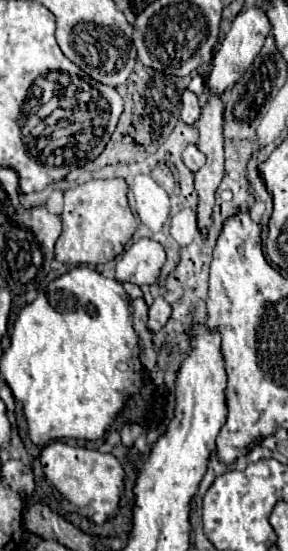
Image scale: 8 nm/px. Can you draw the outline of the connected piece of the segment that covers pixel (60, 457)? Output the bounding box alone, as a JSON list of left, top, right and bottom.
[40,441,124,523]

